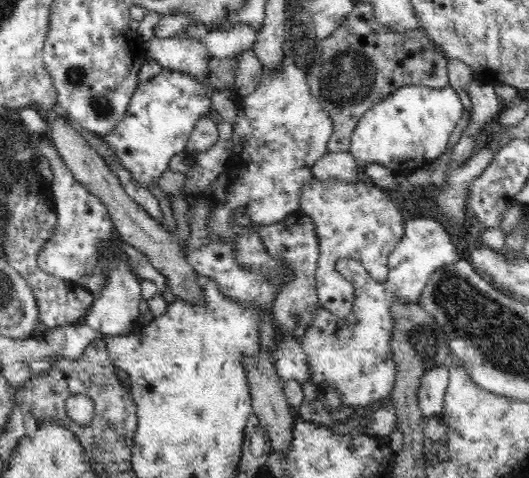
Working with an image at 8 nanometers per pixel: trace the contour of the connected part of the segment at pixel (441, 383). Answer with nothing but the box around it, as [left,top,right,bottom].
[417,366,449,416]

